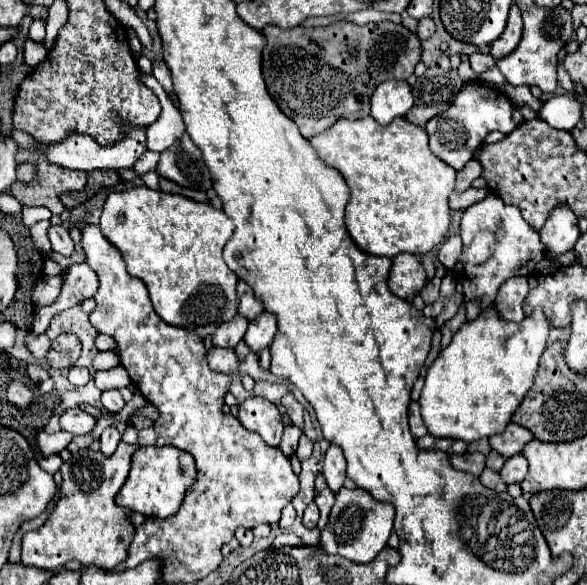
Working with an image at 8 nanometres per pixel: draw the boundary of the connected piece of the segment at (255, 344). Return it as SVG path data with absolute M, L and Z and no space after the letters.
M263 310L257 318L253 318L249 322L249 330L245 334L245 342L249 344L249 348L253 352L259 352L261 348L267 348L275 336L275 330L277 330L277 318L273 312L267 312Z

